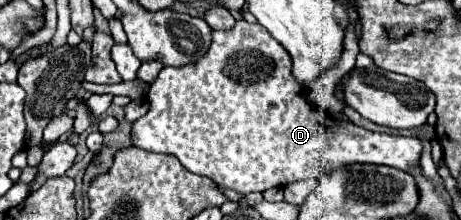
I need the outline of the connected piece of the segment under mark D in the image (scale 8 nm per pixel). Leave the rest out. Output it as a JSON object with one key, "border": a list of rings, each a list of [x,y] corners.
{"border":[[[240,19],[228,31],[212,31],[212,45],[202,59],[180,67],[162,67],[146,95],[150,109],[144,117],[132,123],[130,139],[144,151],[172,153],[188,171],[210,177],[220,187],[238,193],[262,193],[270,187],[286,187],[294,181],[312,177],[318,179],[322,173],[332,173],[354,163],[388,165],[402,171],[420,167],[420,139],[374,133],[354,125],[352,121],[326,116],[325,112],[308,103],[304,93],[300,93],[290,69],[292,61],[286,49],[258,23]]]}

